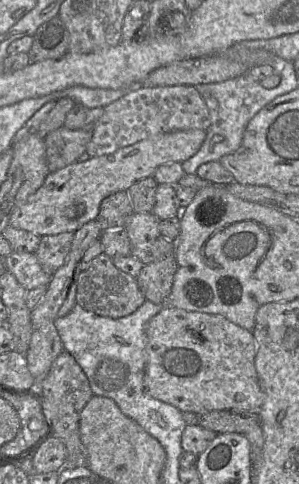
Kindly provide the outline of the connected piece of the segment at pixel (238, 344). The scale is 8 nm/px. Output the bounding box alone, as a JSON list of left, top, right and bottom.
[145,305,265,412]

